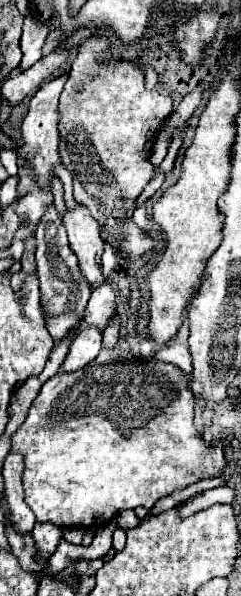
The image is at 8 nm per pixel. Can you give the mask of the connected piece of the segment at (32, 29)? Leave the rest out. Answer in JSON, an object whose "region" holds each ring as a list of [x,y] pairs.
{"region":[[[27,16],[25,24],[23,24],[23,38],[21,38],[21,50],[23,50],[23,60],[19,64],[19,68],[29,68],[33,66],[43,54],[41,48],[45,44],[45,38],[49,34],[49,26],[47,24],[39,24],[39,20],[35,16]]]}

